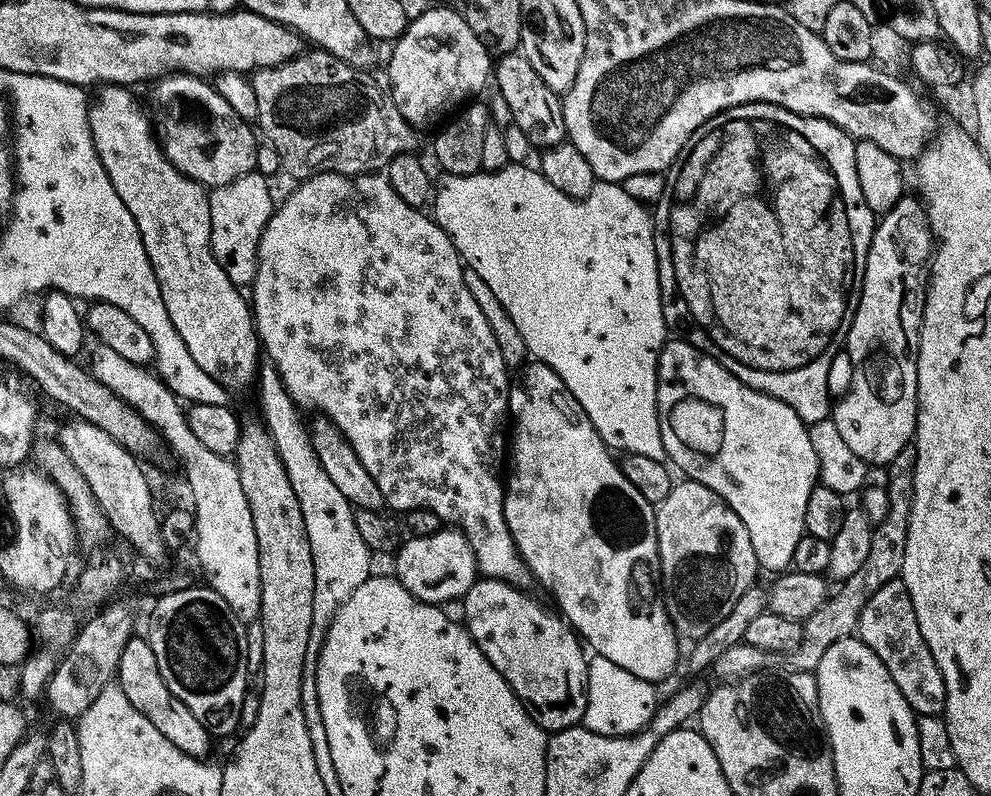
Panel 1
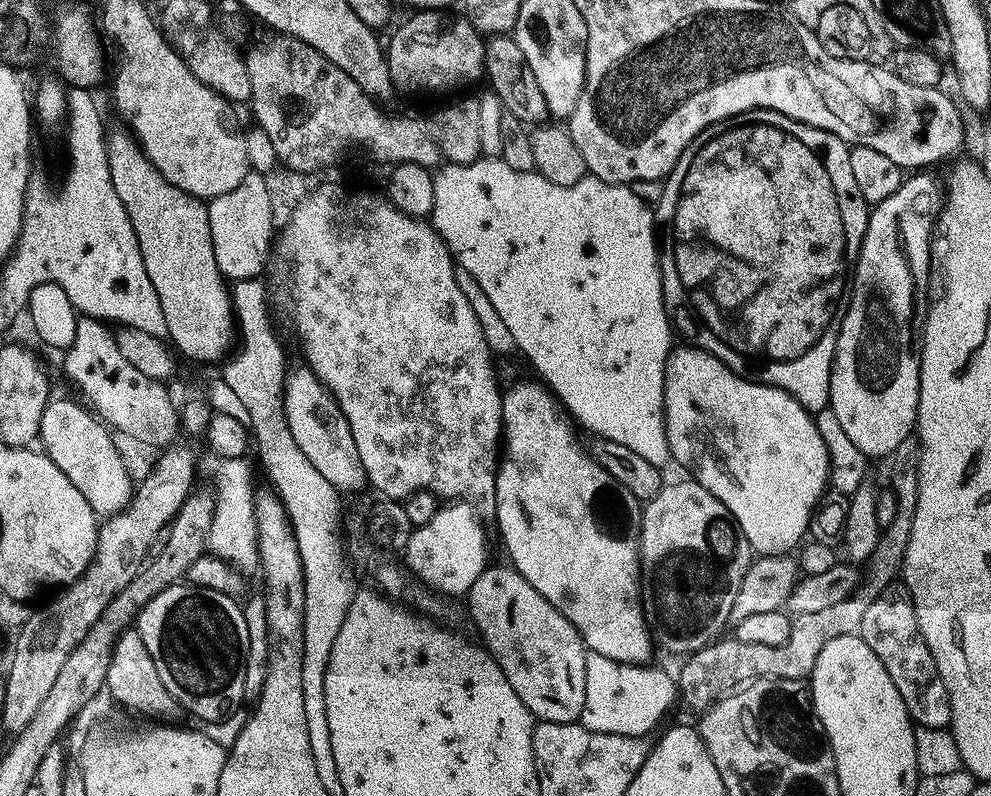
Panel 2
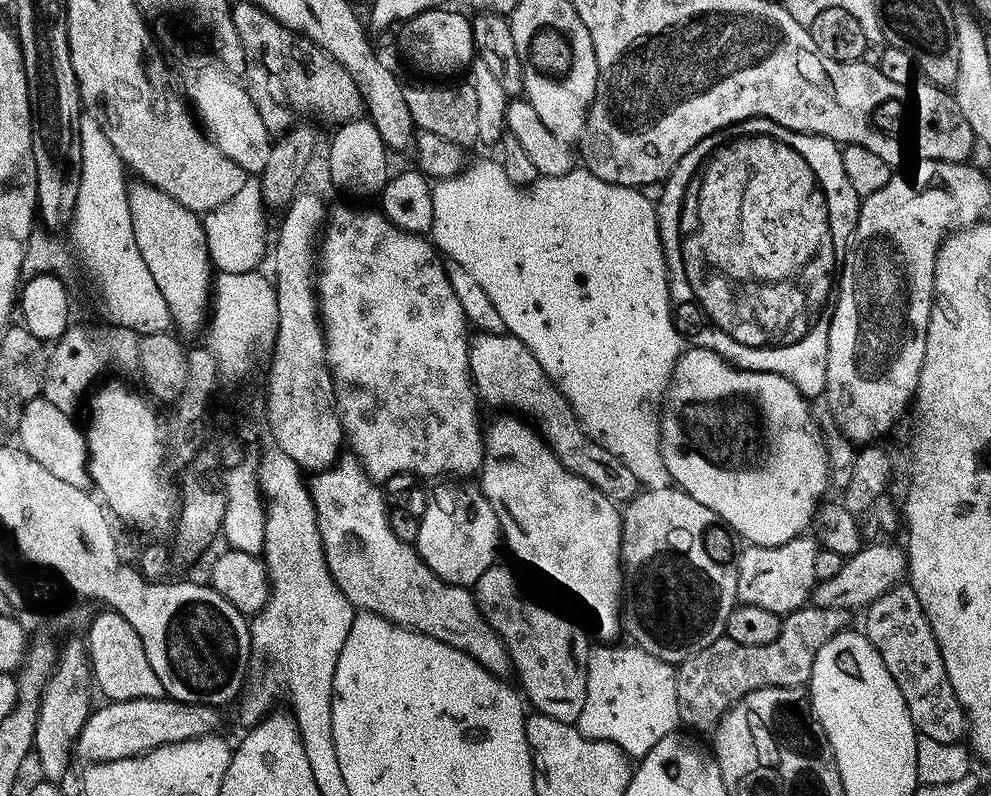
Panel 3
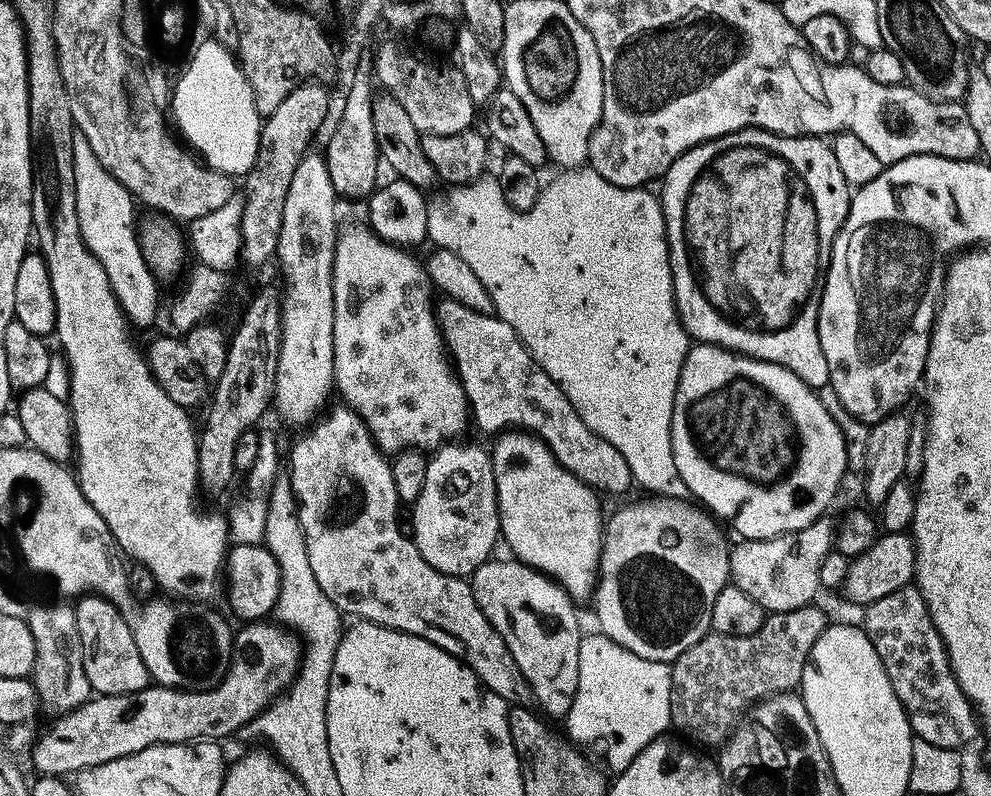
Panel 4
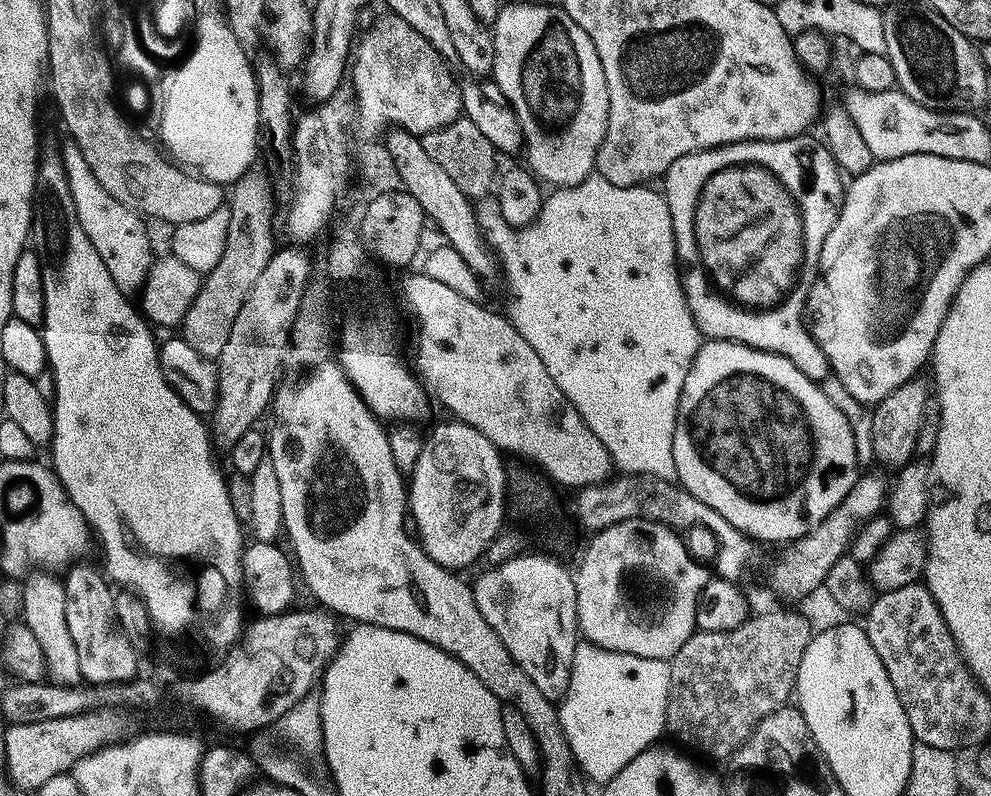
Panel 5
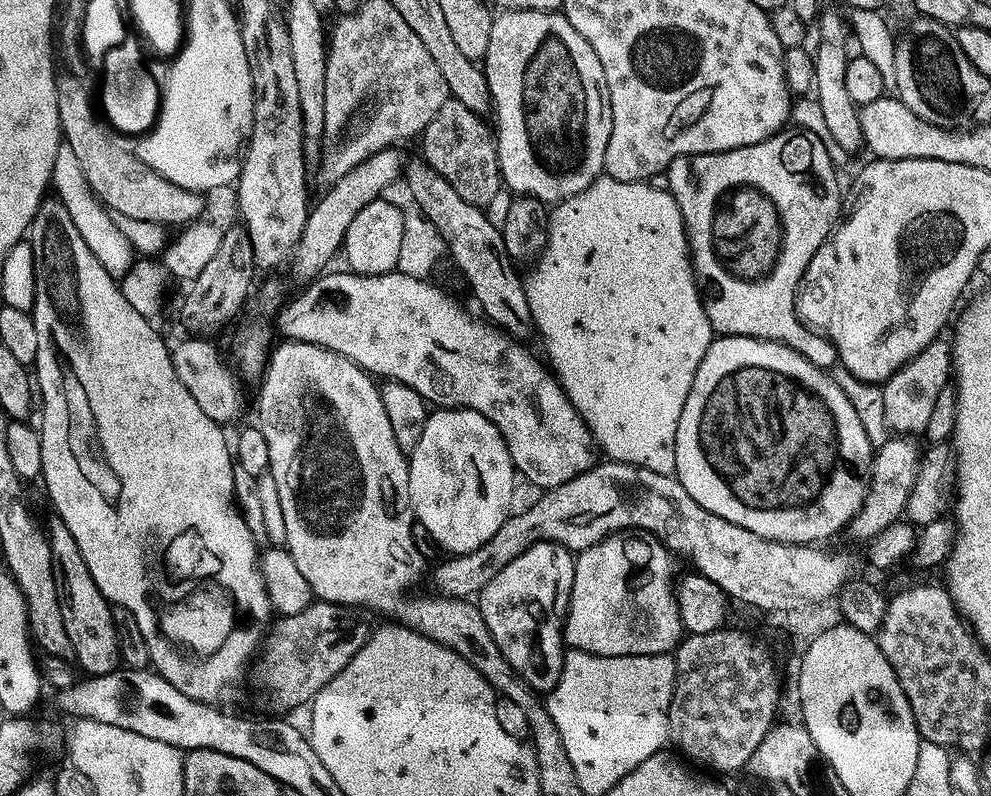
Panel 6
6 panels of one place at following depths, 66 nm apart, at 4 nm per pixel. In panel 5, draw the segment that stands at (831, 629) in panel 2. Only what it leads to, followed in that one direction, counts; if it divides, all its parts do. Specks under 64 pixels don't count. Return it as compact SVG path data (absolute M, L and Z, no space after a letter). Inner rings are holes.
M796 610L753 615L742 626L725 632L693 632L686 646L672 656L668 665L670 694L667 731L673 732L685 744L685 749L693 748L688 749L693 753L701 752L704 756L727 761L771 712L777 712L793 699L802 656L806 654L806 646L813 635L813 629Z

